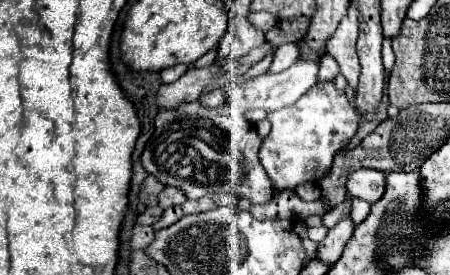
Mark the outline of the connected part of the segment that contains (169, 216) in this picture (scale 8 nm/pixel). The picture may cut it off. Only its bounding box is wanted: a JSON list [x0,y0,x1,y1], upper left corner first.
[153,207,183,229]

